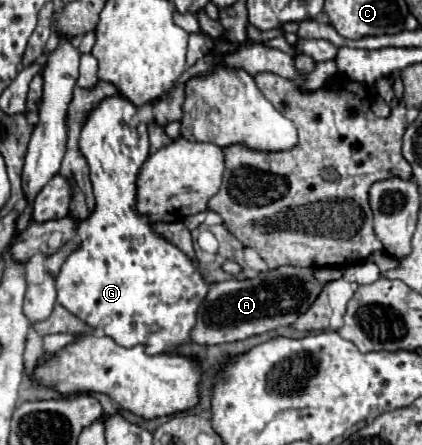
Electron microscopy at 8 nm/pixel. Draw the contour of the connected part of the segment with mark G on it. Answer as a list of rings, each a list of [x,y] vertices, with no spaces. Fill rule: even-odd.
[[[122,96],[106,98],[98,108],[94,108],[94,112],[90,112],[80,132],[80,152],[86,156],[90,166],[96,208],[84,222],[80,222],[76,232],[82,240],[80,248],[62,264],[60,274],[56,276],[56,288],[58,304],[88,326],[104,330],[106,336],[114,338],[122,346],[142,344],[148,354],[162,354],[190,342],[190,332],[196,326],[198,310],[206,300],[210,282],[204,276],[194,280],[198,262],[160,236],[148,216],[136,212],[136,178],[148,158],[146,122],[136,124],[136,112],[138,108]]]

